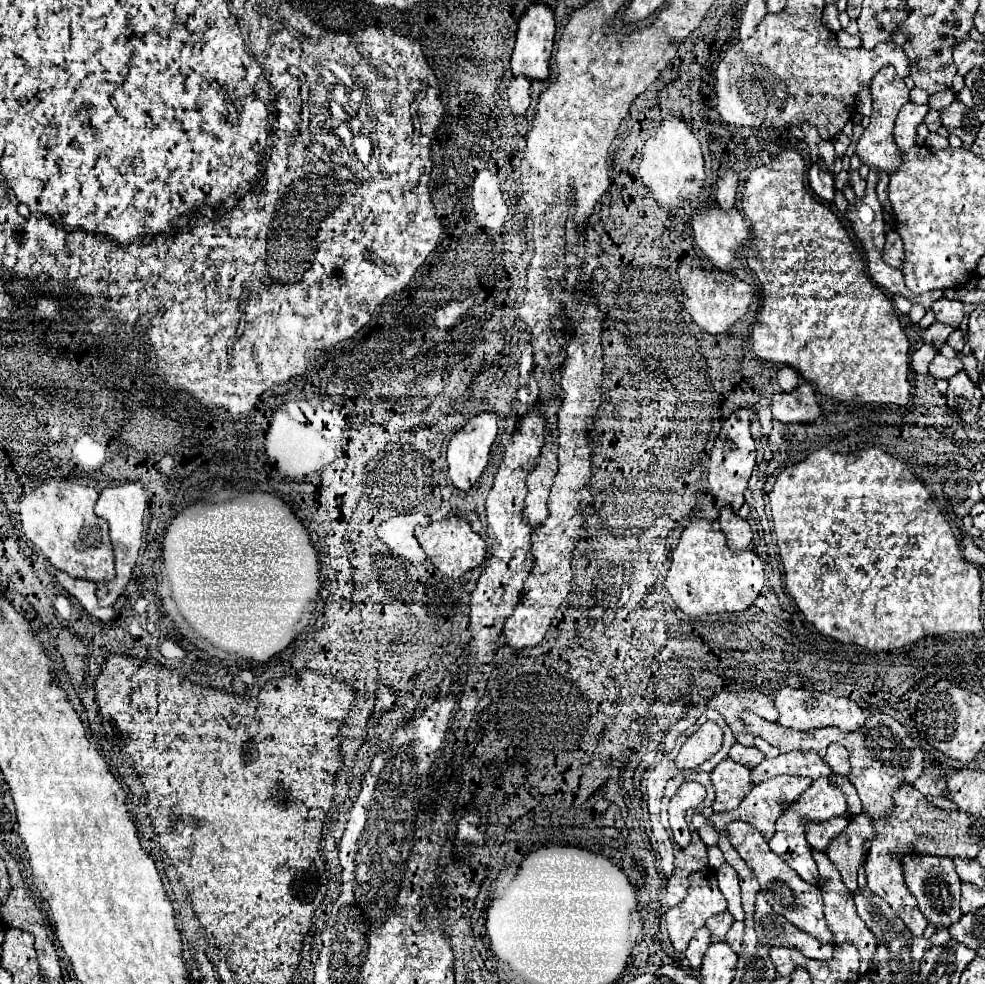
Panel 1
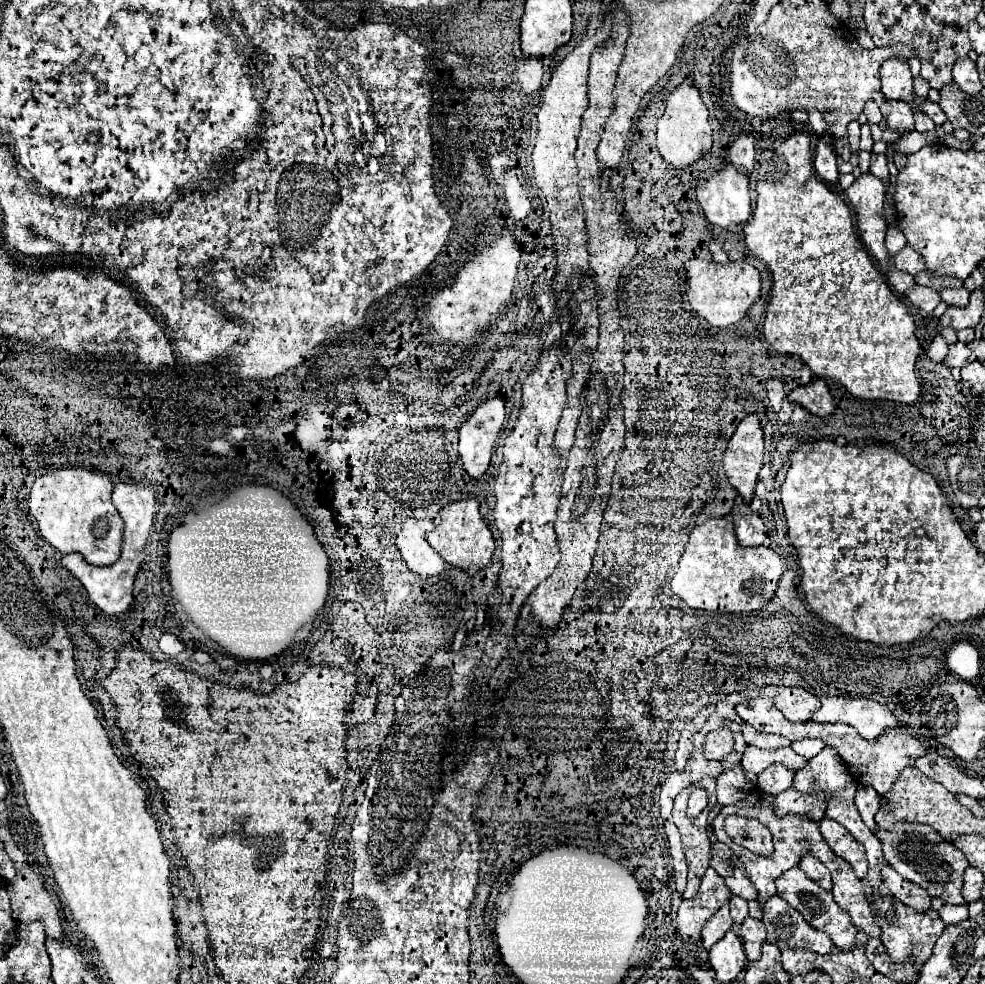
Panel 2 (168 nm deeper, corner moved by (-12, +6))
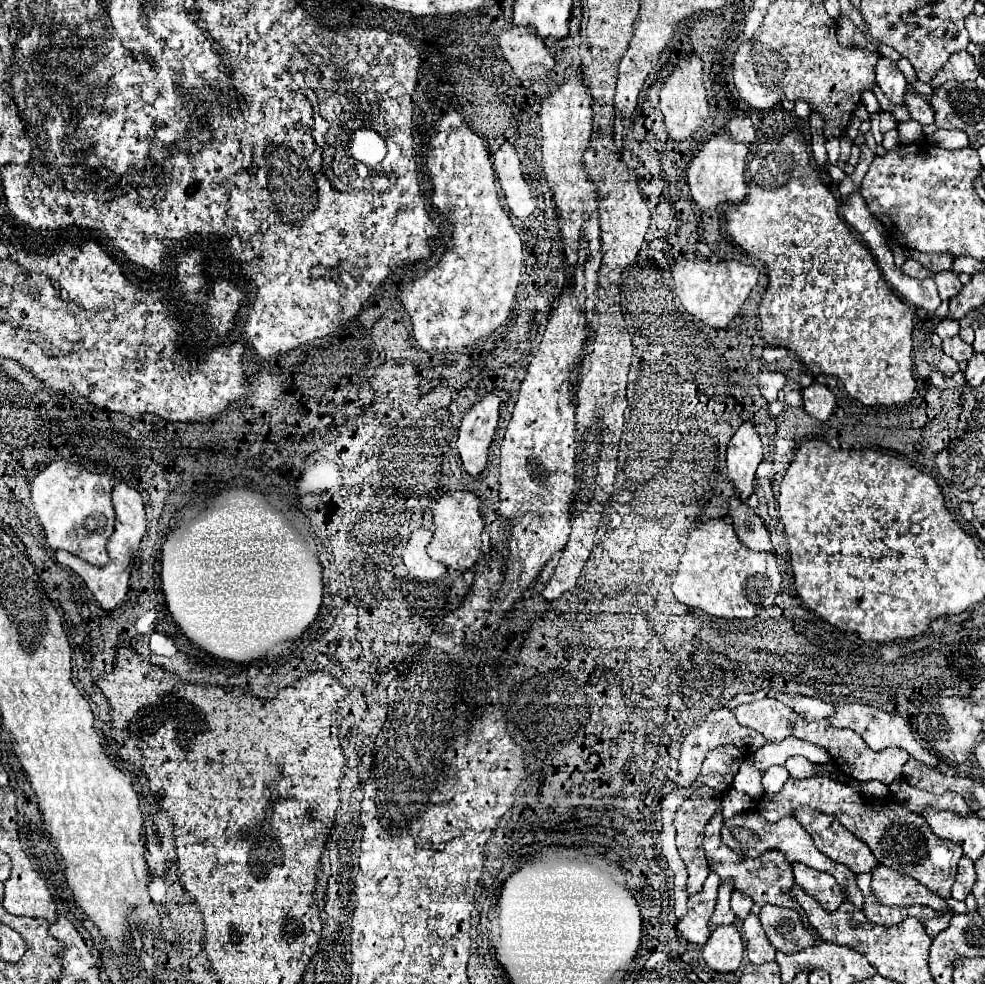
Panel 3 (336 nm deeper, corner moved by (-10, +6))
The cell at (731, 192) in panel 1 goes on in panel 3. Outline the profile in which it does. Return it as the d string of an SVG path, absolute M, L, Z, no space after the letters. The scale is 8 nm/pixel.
M738 116L734 120L730 120L728 124L728 132L732 136L732 140L742 142L742 144L752 144L756 138L756 132L752 128L752 122L748 116Z

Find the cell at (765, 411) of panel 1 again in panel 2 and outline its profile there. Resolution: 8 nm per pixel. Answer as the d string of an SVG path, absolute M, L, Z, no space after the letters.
M772 378L766 382L766 394L768 394L768 400L772 404L773 410L780 410L780 404L782 400L786 398L786 392L784 392L784 384L780 378Z

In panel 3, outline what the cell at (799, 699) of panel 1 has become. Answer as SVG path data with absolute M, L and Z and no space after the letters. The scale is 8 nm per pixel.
M838 704L836 714L828 720L834 728L852 728L854 732L858 732L872 750L884 750L890 746L898 746L898 748L906 750L912 758L926 762L928 766L938 766L938 758L934 754L930 754L926 748L922 748L922 744L914 738L910 724L898 714L890 714L890 712L884 712L880 708L866 706L866 704Z

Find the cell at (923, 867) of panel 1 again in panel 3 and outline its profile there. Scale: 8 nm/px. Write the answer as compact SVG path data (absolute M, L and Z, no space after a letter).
M810 776L804 780L790 778L780 792L764 794L758 800L758 812L762 812L770 822L778 822L790 812L804 806L822 814L836 816L856 838L868 844L880 864L918 880L942 898L950 898L952 884L956 880L956 866L962 858L962 848L950 840L938 838L922 816L906 812L886 798L872 800L870 796L856 794L848 784L840 784L826 776Z

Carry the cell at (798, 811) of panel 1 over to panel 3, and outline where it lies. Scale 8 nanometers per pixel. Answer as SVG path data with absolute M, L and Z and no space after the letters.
M800 862L792 864L792 868L794 868L794 880L802 886L802 890L814 896L828 910L836 910L844 902L842 888L838 888L836 880L830 874L808 868Z

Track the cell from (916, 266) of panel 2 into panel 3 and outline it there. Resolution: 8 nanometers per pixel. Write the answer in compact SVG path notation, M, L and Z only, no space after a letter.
M908 258L908 260L904 262L904 266L902 266L902 272L904 272L904 274L908 274L908 276L912 276L912 278L918 278L918 280L922 280L922 278L930 276L930 274L926 272L926 268L924 268L920 262L912 260L912 258Z

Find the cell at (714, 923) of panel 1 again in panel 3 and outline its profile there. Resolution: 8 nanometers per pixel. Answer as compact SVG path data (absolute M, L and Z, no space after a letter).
M732 892L732 900L730 900L730 906L734 910L734 914L738 918L746 918L750 914L750 908L752 908L752 900L748 896L742 896L740 892Z

